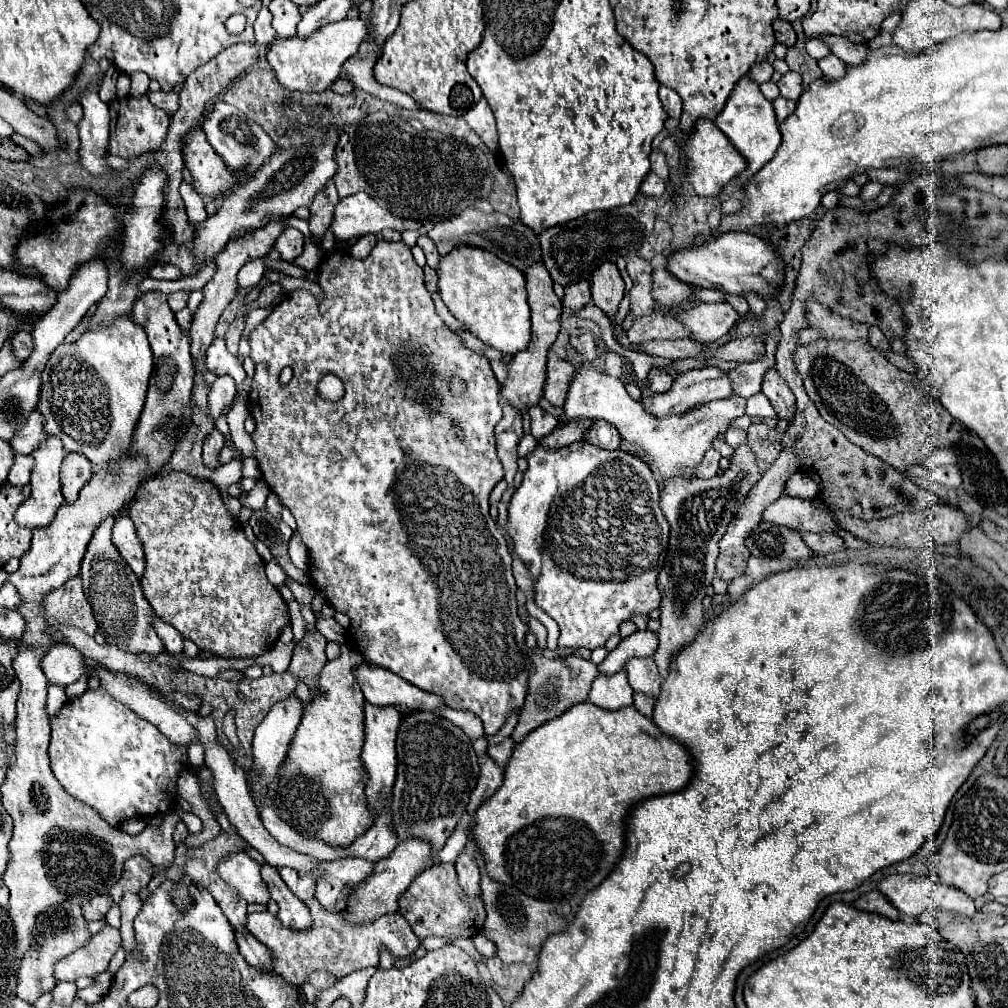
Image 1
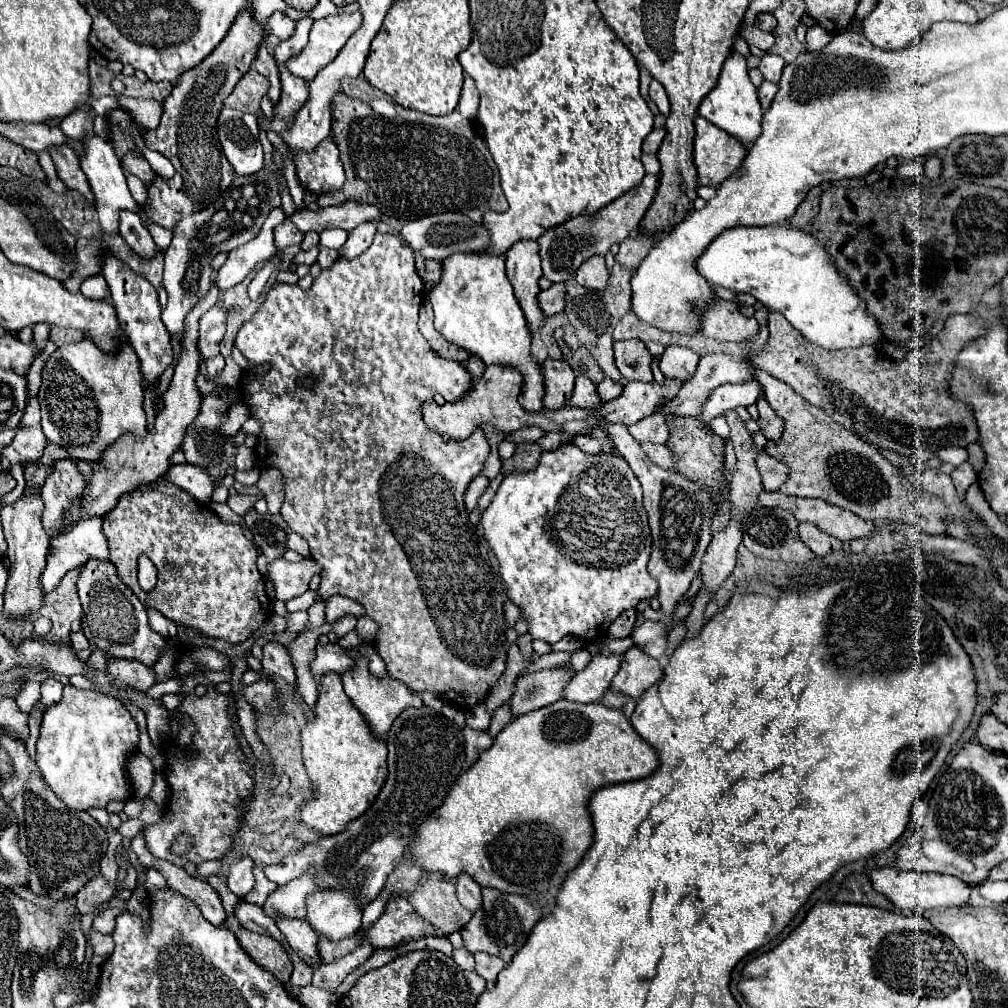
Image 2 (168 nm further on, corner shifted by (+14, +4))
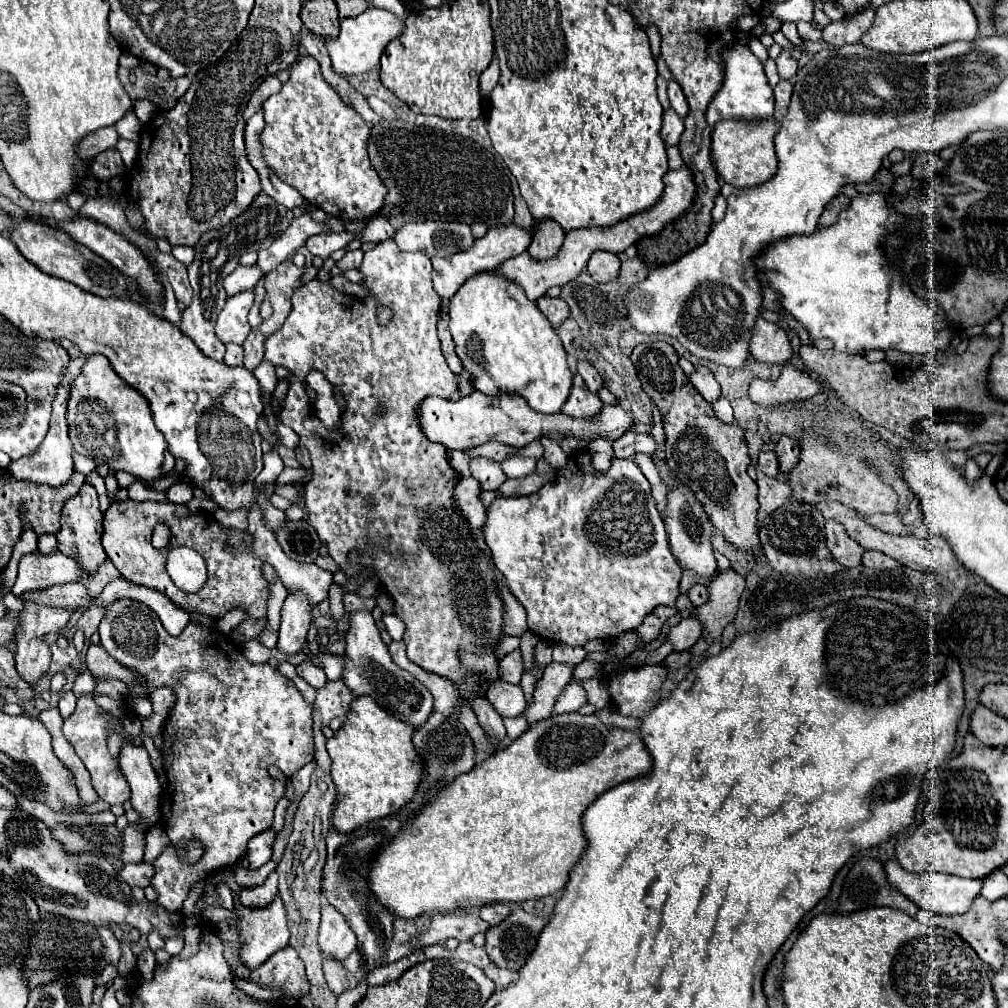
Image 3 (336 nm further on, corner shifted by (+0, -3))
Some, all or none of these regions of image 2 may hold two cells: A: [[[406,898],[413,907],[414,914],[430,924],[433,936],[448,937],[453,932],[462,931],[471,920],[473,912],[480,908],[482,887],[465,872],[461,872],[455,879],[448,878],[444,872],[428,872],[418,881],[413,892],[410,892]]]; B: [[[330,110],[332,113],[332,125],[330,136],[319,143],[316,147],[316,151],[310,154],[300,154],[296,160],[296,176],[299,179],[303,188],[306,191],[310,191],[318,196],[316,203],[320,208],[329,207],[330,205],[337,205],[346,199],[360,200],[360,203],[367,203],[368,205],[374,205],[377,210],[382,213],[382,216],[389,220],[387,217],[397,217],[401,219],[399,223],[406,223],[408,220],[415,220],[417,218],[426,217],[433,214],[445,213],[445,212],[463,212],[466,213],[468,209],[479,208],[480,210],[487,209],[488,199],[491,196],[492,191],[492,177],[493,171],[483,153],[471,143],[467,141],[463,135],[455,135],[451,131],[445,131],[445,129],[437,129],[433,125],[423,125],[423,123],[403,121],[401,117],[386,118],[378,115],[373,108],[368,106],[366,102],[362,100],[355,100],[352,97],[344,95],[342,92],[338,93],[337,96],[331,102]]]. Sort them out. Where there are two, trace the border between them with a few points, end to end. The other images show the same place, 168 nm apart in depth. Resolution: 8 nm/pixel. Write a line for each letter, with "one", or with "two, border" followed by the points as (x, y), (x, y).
A: two, border (454, 879), (456, 898), (472, 912)
B: two, border (331, 135), (339, 153), (345, 180), (339, 188), (322, 192), (318, 196)

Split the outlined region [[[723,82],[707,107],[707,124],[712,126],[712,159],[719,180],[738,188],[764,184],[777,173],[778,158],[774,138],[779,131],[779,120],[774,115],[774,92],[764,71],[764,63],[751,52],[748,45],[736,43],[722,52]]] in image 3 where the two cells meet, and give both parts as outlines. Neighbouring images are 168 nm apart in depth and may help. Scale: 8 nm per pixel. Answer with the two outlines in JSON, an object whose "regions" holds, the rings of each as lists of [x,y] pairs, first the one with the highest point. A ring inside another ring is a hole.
{"regions":[[[[736,43],[722,52],[723,82],[707,107],[709,126],[730,118],[763,120],[774,115],[774,92],[764,71],[764,63],[751,52],[748,45]]],[[[771,115],[763,120],[730,118],[715,123],[712,129],[712,159],[719,180],[738,188],[764,184],[777,173],[778,158],[774,138],[779,131],[779,120]]]]}

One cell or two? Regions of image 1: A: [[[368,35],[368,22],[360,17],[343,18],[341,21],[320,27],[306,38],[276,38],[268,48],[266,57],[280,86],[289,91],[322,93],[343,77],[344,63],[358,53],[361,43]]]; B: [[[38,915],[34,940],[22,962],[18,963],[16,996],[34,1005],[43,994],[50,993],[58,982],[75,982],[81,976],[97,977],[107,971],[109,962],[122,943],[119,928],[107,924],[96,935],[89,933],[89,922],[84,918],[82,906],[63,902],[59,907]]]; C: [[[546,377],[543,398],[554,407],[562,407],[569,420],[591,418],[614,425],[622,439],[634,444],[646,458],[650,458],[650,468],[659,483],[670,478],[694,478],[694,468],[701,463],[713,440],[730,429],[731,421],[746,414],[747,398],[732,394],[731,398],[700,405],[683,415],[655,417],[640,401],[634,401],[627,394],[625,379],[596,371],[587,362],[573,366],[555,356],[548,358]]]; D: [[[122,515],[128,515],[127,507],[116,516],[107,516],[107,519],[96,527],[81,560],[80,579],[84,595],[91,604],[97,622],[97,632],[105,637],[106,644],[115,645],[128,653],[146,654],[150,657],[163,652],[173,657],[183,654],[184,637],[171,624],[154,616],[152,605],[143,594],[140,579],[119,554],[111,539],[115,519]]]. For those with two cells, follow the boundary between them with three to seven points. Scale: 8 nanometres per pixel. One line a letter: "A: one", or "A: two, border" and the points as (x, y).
A: one
B: two, border (92, 936), (86, 944), (67, 954), (54, 965), (53, 975), (57, 982)
C: two, border (576, 366), (569, 387), (563, 407)
D: two, border (154, 616), (151, 619), (151, 623), (155, 633), (162, 640), (164, 651)

